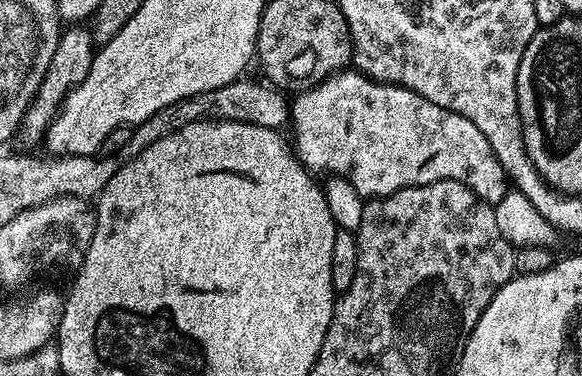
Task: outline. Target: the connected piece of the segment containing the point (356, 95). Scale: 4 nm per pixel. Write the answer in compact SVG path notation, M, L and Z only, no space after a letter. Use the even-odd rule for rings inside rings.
M341 71L318 85L303 88L297 95L289 110L289 124L294 125L292 148L298 160L307 167L323 165L327 174L345 177L363 199L387 197L401 189L427 185L439 179L464 183L482 201L493 206L498 205L508 191L506 172L484 131L480 131L476 123L464 119L464 115L428 103L428 99L416 95L416 91L374 81L357 71Z

